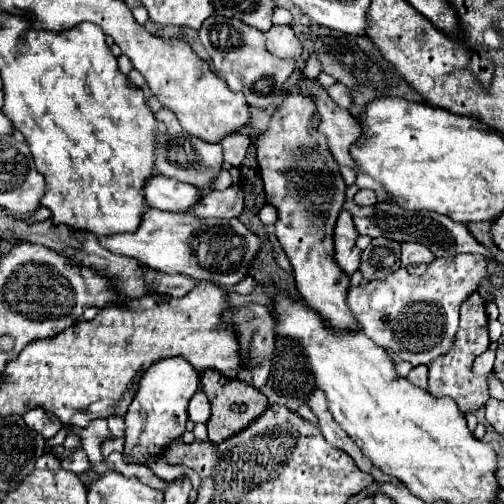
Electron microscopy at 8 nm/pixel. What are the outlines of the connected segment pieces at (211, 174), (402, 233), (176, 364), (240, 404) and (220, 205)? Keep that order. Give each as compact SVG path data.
M161 110L157 114L157 120L167 126L167 134L163 138L159 138L159 144L157 144L155 168L159 170L159 174L175 178L179 182L193 184L193 186L201 188L203 192L213 190L213 180L221 172L221 166L223 166L223 148L221 148L221 144L209 144L209 142L199 140L197 136L185 132L181 128L177 116L171 110Z
M353 200L345 202L345 210L353 214L353 222L359 234L367 234L371 238L387 236L397 242L417 242L417 244L427 246L431 252L435 252L435 256L457 256L463 252L473 252L473 254L481 254L489 262L493 260L491 250L487 250L483 244L479 244L473 238L473 234L467 230L467 224L453 222L451 218L443 214L429 212L429 210L409 212L393 202L377 202L375 206L357 206Z
M167 358L153 364L139 380L137 394L123 416L125 420L125 462L135 460L137 464L147 464L147 460L157 460L171 442L179 440L185 432L185 422L189 418L187 404L199 390L199 374L183 358Z
M205 372L201 376L201 388L203 392L209 396L211 400L211 410L213 410L213 416L211 420L207 422L207 430L209 430L209 440L213 444L221 444L225 442L227 438L239 434L241 430L245 430L253 420L257 420L265 410L267 410L267 398L253 386L241 382L241 380L231 380L231 378L225 378L223 374L219 372Z
M233 184L223 192L213 190L205 194L203 200L191 210L191 214L199 218L231 220L231 218L237 218L241 210L243 210L243 190L239 184Z

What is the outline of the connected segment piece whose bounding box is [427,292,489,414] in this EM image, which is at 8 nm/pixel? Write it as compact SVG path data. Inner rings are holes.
M473 292L461 306L461 330L457 332L457 338L455 338L451 350L445 356L439 356L437 360L433 360L429 364L429 386L427 386L427 390L437 398L441 398L441 396L453 398L457 408L463 414L475 412L477 408L485 406L485 402L489 400L487 378L477 378L471 372L475 358L489 348L487 324L489 324L489 320L485 314L485 302L483 302L479 292Z

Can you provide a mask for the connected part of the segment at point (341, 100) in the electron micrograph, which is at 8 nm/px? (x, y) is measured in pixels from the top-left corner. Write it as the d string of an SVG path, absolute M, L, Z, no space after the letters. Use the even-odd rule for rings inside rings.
M335 84L335 86L331 86L331 88L327 90L327 94L337 102L337 106L341 106L341 108L345 108L345 110L349 110L349 108L353 106L351 90L345 88L343 84Z

